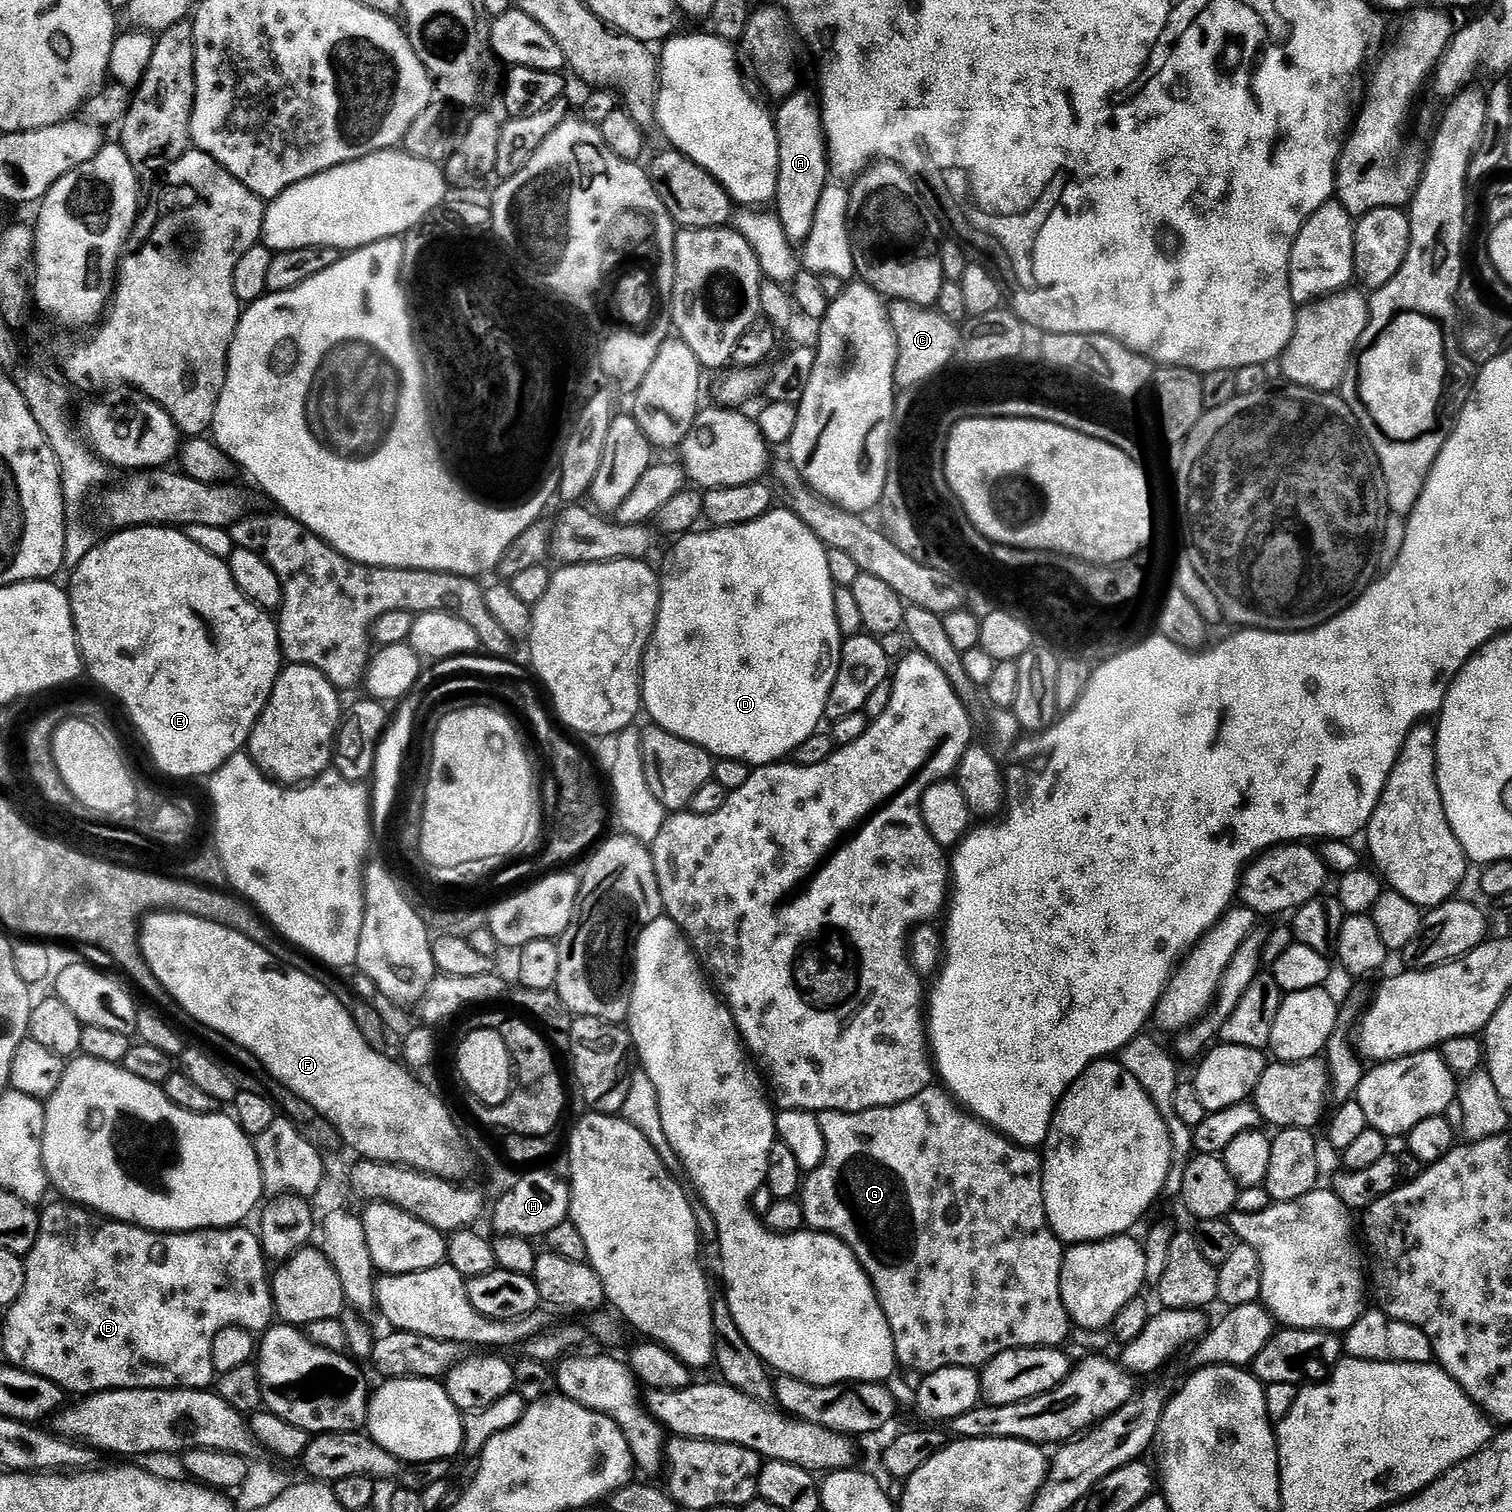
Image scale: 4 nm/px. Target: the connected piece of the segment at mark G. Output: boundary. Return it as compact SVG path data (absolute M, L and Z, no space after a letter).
M940 1086L922 1089L917 1096L889 1108L871 1108L865 1112L819 1113L822 1134L826 1138L824 1161L807 1173L798 1197L804 1207L804 1222L811 1231L837 1236L856 1255L876 1291L878 1302L894 1334L896 1359L919 1374L950 1366L979 1369L998 1354L1015 1348L1060 1348L1068 1336L1070 1321L1062 1302L1060 1275L1065 1245L1054 1234L1046 1218L1044 1205L1044 1161L1039 1151L1024 1148L995 1132L989 1124L964 1111Z

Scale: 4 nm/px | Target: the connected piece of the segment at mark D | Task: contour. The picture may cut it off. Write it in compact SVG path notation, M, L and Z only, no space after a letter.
M783 506L773 507L763 516L733 528L707 529L709 532L693 530L677 539L672 553L664 560L664 569L659 569L660 605L656 615L656 625L652 639L644 651L642 665L642 708L652 715L651 723L664 728L683 740L689 740L711 752L713 757L726 760L741 760L749 766L774 764L791 757L792 751L806 738L817 735L820 720L825 719L826 702L836 681L836 671L840 665L842 637L838 630L838 618L834 618L834 594L836 585L827 565L828 548L793 513Z

